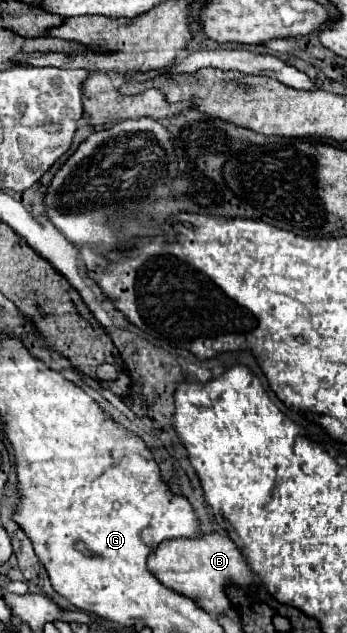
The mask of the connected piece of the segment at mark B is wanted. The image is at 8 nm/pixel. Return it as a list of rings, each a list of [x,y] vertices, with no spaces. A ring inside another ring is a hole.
[[[204,534],[198,538],[170,538],[148,556],[148,570],[170,590],[176,590],[182,596],[194,600],[202,610],[212,616],[218,616],[230,608],[230,600],[226,598],[224,584],[234,582],[244,588],[252,588],[258,584],[258,578],[248,568],[242,552],[236,544],[222,534]]]

